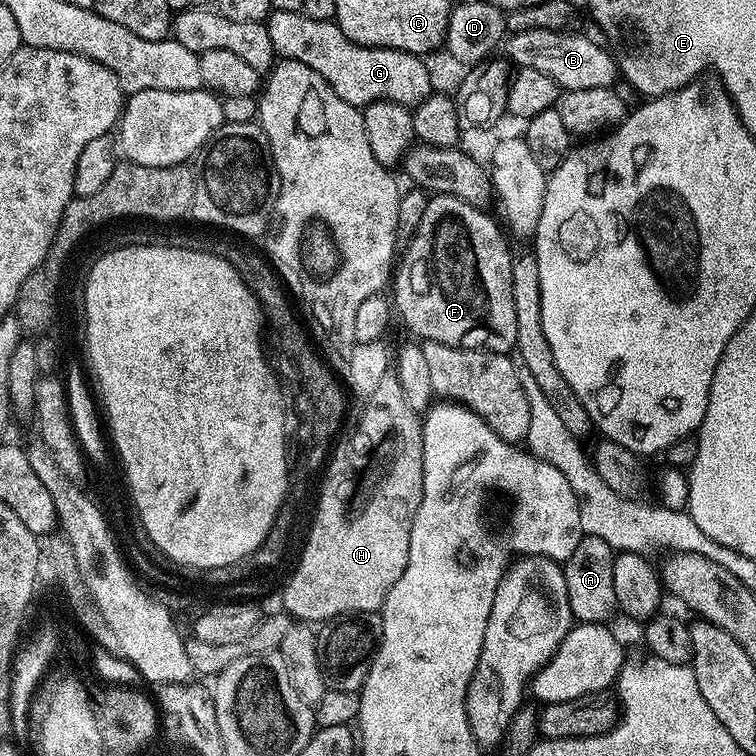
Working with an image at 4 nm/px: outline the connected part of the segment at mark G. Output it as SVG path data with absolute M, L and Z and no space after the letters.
M273 11L266 23L277 57L297 60L302 62L302 66L310 66L310 70L318 70L334 94L356 108L363 109L365 104L372 104L375 100L415 106L434 91L432 76L421 57L402 50L371 48L354 42L346 38L340 25L332 20L315 20L302 18L302 14Z

